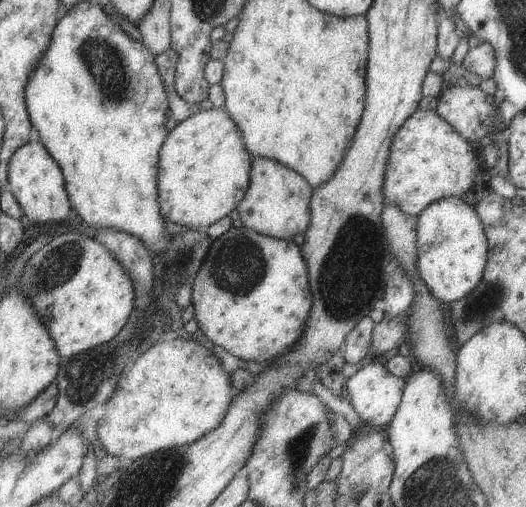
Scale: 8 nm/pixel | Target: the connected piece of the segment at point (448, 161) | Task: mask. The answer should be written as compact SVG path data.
M418 109L392 137L383 186L384 206L394 205L407 215L418 216L431 202L461 197L468 192L481 168L469 142L436 111Z

